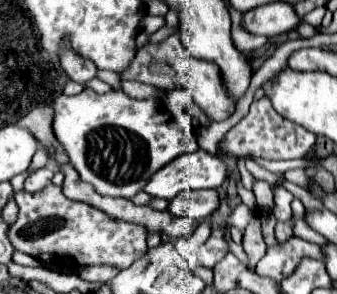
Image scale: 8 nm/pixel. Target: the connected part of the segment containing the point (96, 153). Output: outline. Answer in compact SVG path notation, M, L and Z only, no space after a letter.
M85 88L77 96L61 94L55 100L53 130L81 180L89 182L99 194L133 198L143 192L147 180L177 156L197 150L197 138L181 132L165 116L157 100L133 100L123 92L97 94Z

